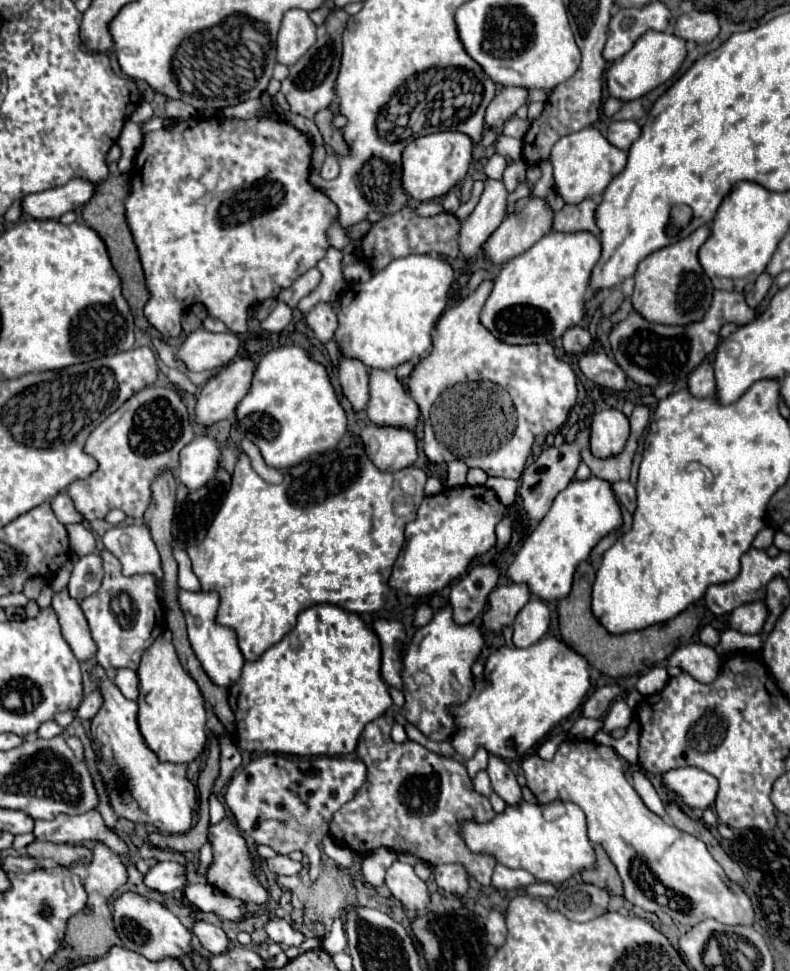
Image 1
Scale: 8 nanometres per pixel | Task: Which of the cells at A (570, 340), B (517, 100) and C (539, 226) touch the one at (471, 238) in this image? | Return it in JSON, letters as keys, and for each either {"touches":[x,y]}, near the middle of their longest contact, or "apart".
{"A":"apart","B":"apart","C":{"touches":[492,232]}}

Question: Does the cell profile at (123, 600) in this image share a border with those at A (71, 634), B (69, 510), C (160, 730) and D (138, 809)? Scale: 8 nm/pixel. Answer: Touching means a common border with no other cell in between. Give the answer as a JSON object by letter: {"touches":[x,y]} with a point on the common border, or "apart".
{"A":{"touches":[89,629]},"B":"apart","C":{"touches":[141,656]},"D":{"touches":[104,668]}}

